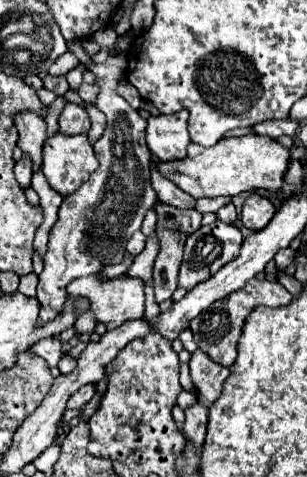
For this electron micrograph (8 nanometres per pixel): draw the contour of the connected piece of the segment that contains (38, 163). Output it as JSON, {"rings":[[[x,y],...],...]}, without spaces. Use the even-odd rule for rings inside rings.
{"rings":[[[19,114],[17,130],[21,130],[17,146],[33,160],[33,172],[39,172],[43,166],[43,144],[47,140],[45,120],[37,118],[37,114]]]}

